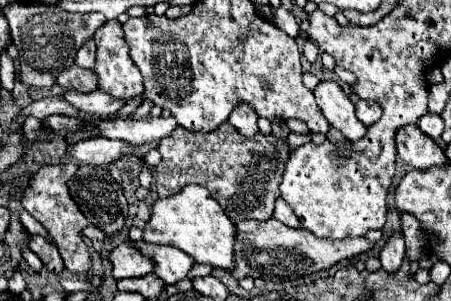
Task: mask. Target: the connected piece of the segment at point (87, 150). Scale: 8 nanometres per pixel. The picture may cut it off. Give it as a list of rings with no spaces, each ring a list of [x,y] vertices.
[[[89,138],[89,140],[79,140],[75,144],[67,146],[67,156],[73,160],[79,160],[83,164],[95,164],[95,166],[107,166],[113,160],[121,158],[123,154],[129,156],[145,156],[149,148],[155,148],[157,142],[153,144],[143,144],[143,146],[131,146],[123,140],[109,140],[109,138]]]

